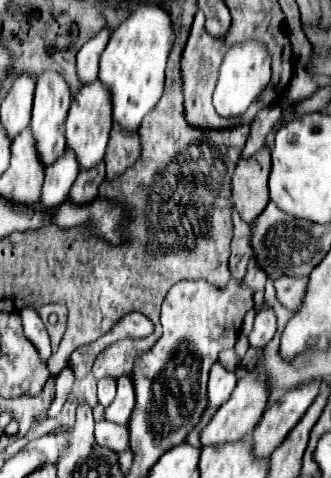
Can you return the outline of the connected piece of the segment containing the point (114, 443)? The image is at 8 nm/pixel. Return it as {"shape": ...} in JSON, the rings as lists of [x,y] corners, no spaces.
{"shape":[[[108,420],[96,422],[96,442],[114,452],[128,450],[128,424],[108,424]]]}

